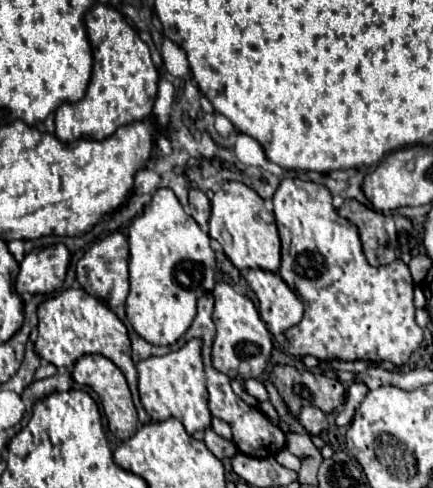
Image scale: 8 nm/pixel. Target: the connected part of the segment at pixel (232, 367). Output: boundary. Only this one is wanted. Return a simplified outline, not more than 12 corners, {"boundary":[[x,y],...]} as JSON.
{"boundary":[[216,283],[214,367],[260,377],[272,333],[254,303]]}

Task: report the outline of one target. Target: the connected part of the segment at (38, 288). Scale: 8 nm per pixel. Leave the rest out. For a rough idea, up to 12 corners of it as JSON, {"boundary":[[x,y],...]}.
{"boundary":[[64,243],[30,251],[18,293],[52,293],[64,283]]}

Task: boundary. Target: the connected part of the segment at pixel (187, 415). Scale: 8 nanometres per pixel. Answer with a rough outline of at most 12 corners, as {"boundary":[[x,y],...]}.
{"boundary":[[202,341],[136,365],[154,421],[210,427]]}

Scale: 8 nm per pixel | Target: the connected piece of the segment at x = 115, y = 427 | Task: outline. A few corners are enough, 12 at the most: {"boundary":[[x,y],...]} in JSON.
{"boundary":[[84,355],[72,379],[98,393],[108,427],[126,441],[138,427],[122,371]]}

